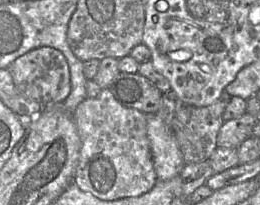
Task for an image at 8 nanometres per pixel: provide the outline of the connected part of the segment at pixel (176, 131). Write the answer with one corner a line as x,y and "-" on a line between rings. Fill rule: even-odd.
173,90
163,93
160,108
155,113
168,126
175,136
185,164
208,160
217,148
217,136
224,123
223,113
231,95
225,90
209,106
196,107
182,101

